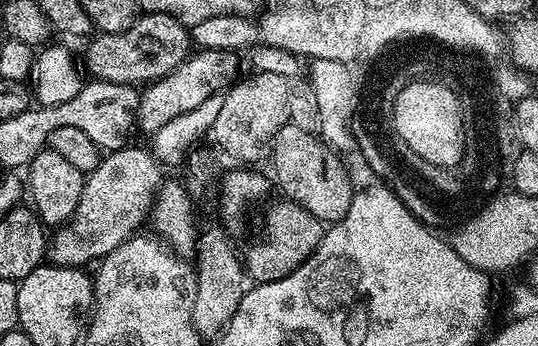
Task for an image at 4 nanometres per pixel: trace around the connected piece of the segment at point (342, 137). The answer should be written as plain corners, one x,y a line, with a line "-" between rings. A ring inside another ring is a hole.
313,59
310,66
312,66
312,99
316,102
316,119
320,122
320,128
318,128
320,138
340,156
356,191
365,191
366,189
374,189
381,186
381,178
366,163
366,158
363,157
359,148
356,147
355,137
352,135
352,116
357,107
357,97
353,91
355,82
350,81
350,74
345,71
345,66
339,65
339,61
332,60
331,63
328,63
324,60

